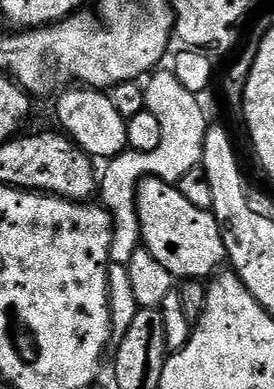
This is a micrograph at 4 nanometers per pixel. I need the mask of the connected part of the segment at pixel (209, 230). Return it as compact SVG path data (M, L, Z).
M147 176L136 188L135 201L143 248L174 278L204 281L221 268L220 264L225 264L224 240L216 216L209 210L194 207L175 184Z

